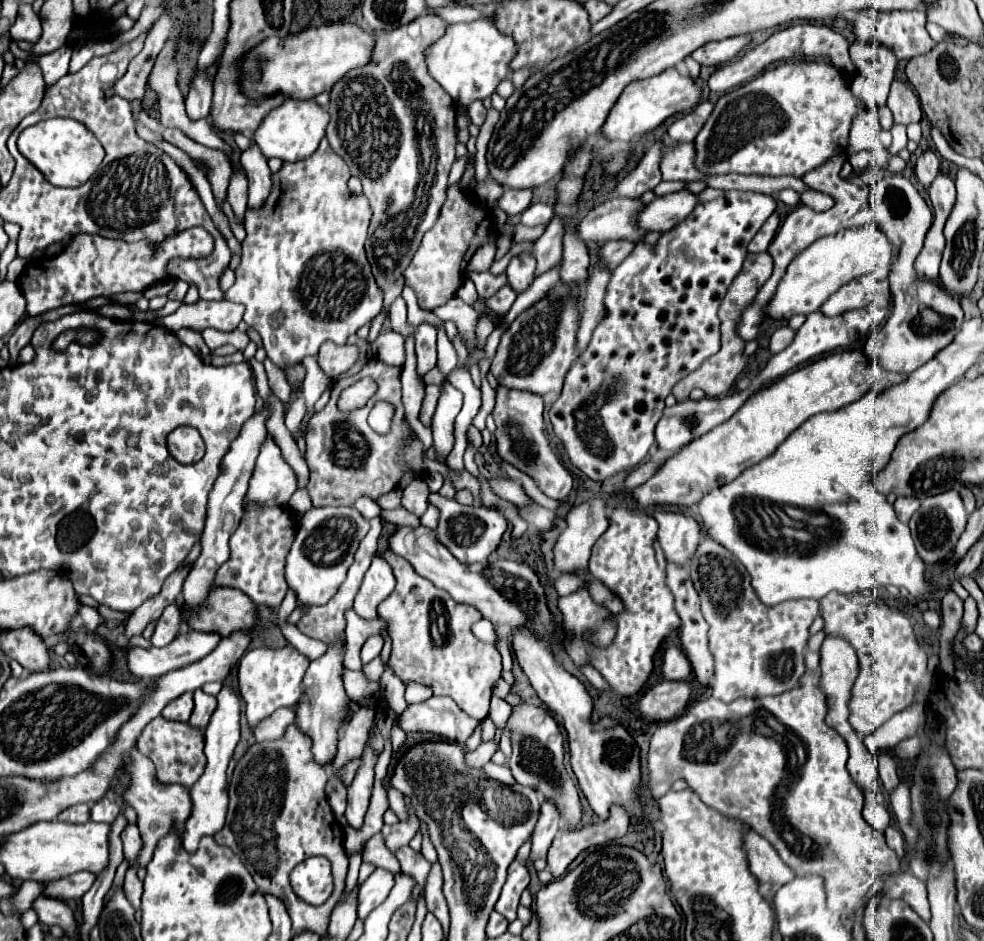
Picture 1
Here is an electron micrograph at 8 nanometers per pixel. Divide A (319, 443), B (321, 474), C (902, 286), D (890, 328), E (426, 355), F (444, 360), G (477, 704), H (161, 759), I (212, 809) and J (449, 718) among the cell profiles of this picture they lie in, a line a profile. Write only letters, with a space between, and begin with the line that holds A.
A B
C D
E
F
G
H
I
J

